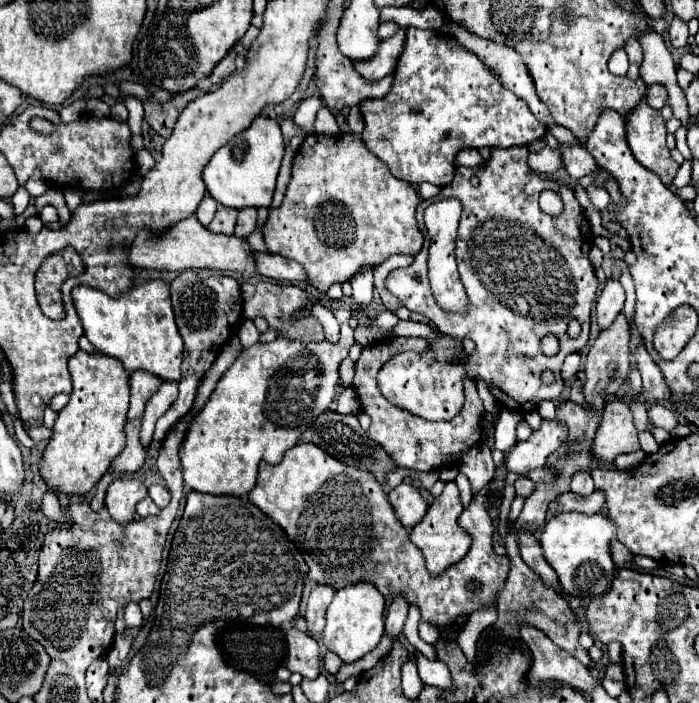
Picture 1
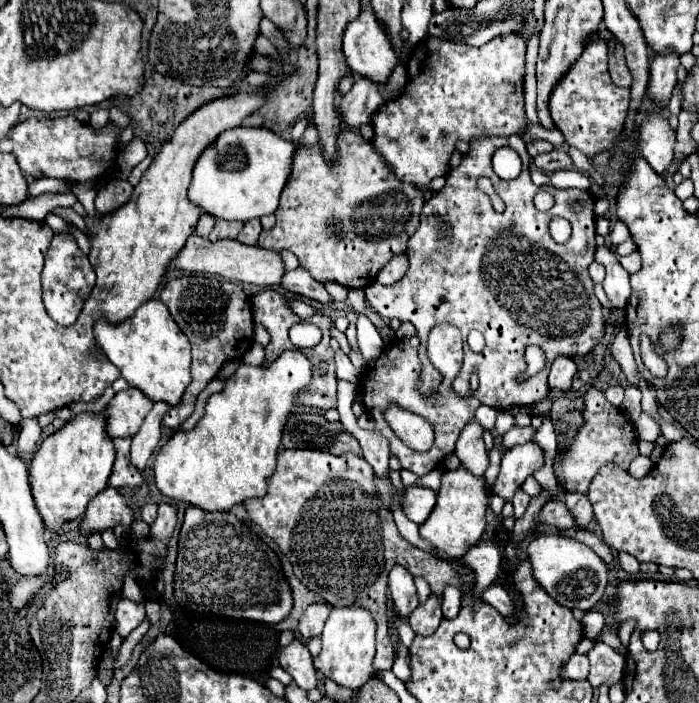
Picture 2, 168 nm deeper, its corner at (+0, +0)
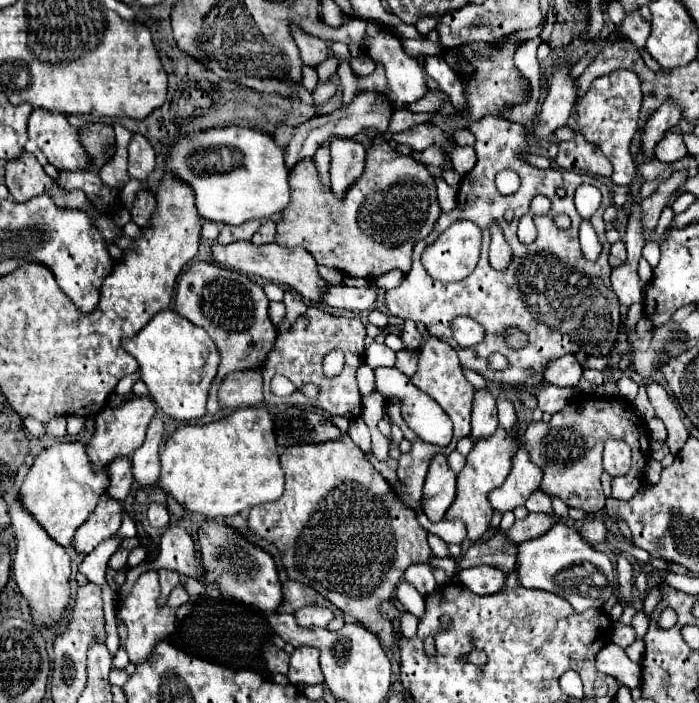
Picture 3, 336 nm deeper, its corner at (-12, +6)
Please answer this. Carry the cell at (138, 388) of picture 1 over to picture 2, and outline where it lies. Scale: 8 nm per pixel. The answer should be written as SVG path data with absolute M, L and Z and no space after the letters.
M128 388L118 392L110 404L106 406L106 432L114 438L132 438L140 424L144 422L146 414L150 412L152 402L140 394L138 388Z

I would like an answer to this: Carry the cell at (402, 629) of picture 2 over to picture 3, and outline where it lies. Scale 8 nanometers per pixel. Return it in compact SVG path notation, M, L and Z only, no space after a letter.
M402 580L396 588L396 594L400 594L400 602L404 604L404 608L408 612L412 612L418 618L424 616L424 598L420 598L420 594L414 590L414 586L410 586L406 580Z

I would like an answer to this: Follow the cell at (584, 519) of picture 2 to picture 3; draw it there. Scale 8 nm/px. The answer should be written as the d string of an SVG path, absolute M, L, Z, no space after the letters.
M594 514L594 516L590 516L590 518L584 520L580 534L584 536L586 542L594 544L594 542L602 542L602 540L606 540L608 528L606 528L606 522L604 522L600 516Z

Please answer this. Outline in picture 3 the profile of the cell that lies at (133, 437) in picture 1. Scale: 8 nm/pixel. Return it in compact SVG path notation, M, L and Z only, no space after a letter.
M116 458L114 462L108 464L108 474L110 474L110 486L108 486L108 494L120 502L126 500L130 486L134 482L132 478L132 462L130 458Z

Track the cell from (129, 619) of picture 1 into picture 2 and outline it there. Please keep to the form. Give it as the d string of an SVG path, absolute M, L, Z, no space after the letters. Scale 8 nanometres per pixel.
M122 598L118 602L118 610L116 610L116 624L114 630L126 638L142 620L144 620L146 612L144 612L144 604L142 602L132 602L128 598Z

